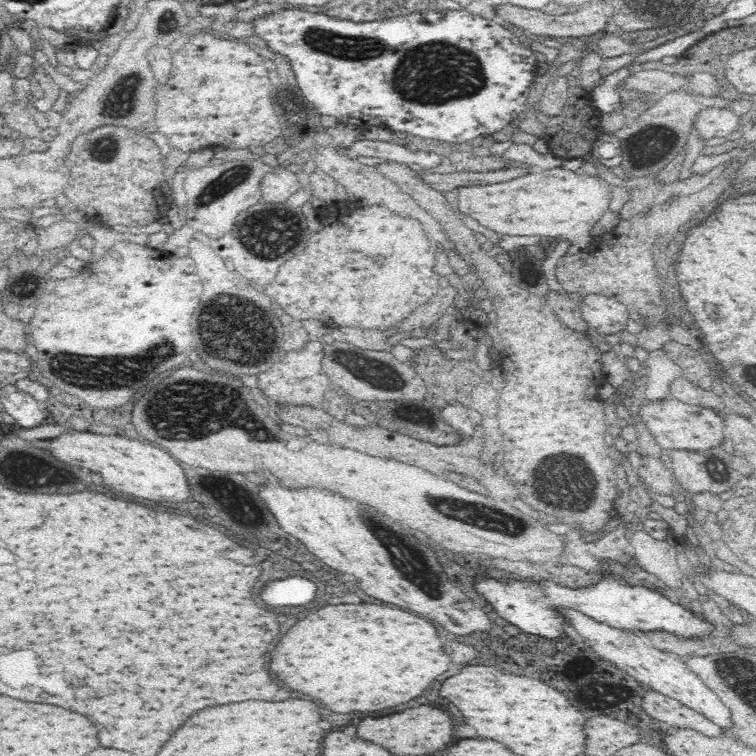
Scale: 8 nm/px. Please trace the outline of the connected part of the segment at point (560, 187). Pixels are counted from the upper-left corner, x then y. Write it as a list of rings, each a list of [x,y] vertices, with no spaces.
[[[559,167],[546,170],[542,174],[532,174],[530,178],[516,178],[510,182],[488,186],[466,186],[457,189],[456,192],[460,213],[478,221],[482,228],[490,228],[498,234],[510,234],[510,236],[552,236],[552,238],[562,236],[564,241],[570,243],[567,250],[582,250],[593,238],[590,231],[592,226],[600,220],[600,216],[606,210],[610,210],[612,187],[600,176],[588,176]]]

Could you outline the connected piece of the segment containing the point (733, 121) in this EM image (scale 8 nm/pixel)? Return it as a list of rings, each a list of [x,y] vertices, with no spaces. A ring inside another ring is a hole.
[[[709,107],[695,116],[694,124],[700,139],[706,142],[717,136],[728,138],[730,133],[739,128],[742,119],[743,117],[736,115],[730,107]]]

